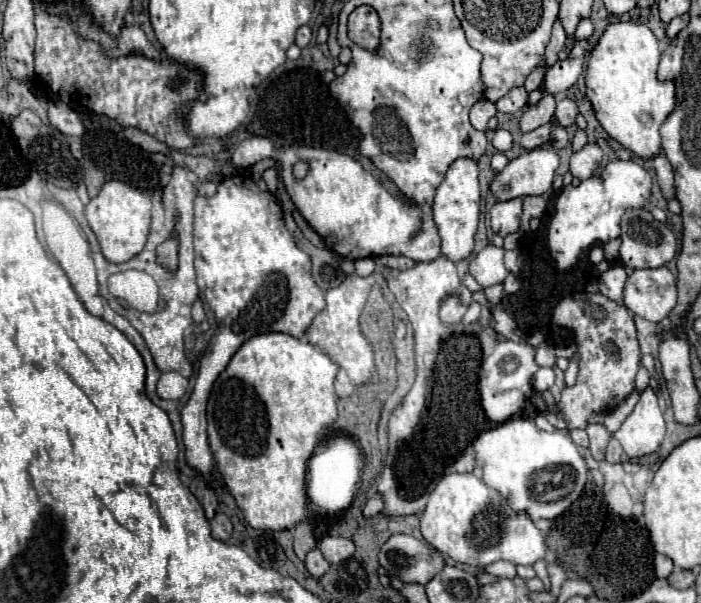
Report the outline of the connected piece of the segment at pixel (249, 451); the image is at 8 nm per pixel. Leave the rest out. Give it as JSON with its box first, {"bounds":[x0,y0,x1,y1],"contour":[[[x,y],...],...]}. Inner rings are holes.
{"bounds":[208,332,338,530],"contour":[[[268,332],[268,334],[260,334],[254,336],[250,340],[246,340],[240,350],[232,356],[228,368],[218,376],[210,400],[208,400],[208,444],[216,462],[216,468],[222,474],[224,484],[228,486],[230,494],[234,496],[238,508],[244,514],[244,520],[252,526],[252,528],[260,528],[260,530],[290,530],[294,528],[300,520],[306,518],[308,512],[308,498],[306,498],[306,464],[308,458],[312,456],[314,448],[318,442],[322,442],[326,436],[330,436],[332,426],[336,422],[336,392],[334,392],[334,378],[338,374],[338,364],[332,362],[322,350],[318,350],[316,346],[302,342],[290,334],[282,334],[282,332]]]}

